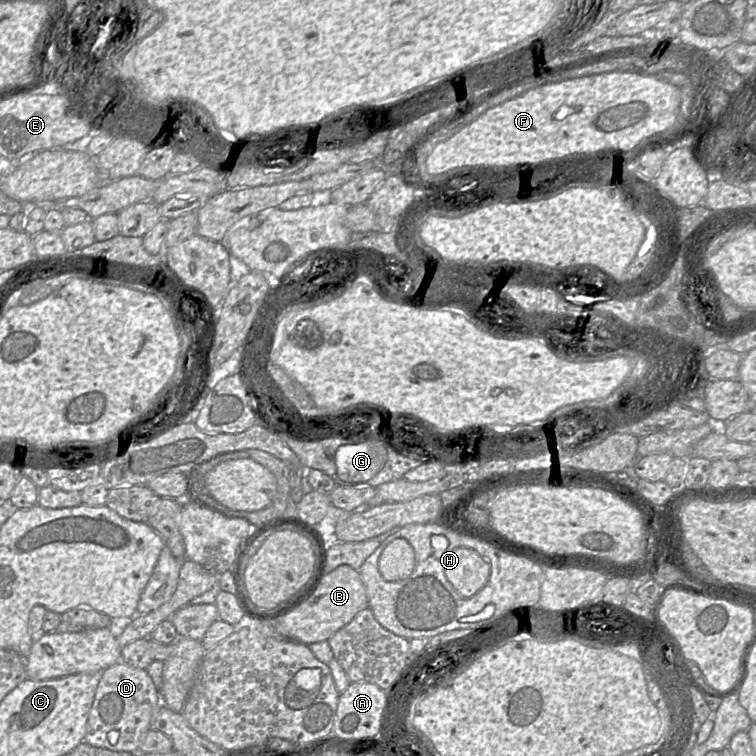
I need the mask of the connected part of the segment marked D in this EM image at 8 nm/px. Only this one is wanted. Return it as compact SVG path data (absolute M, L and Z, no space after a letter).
M122 661L104 670L89 711L84 742L113 751L139 753L143 737L151 729L151 719L162 706L160 692L145 669L134 668Z

